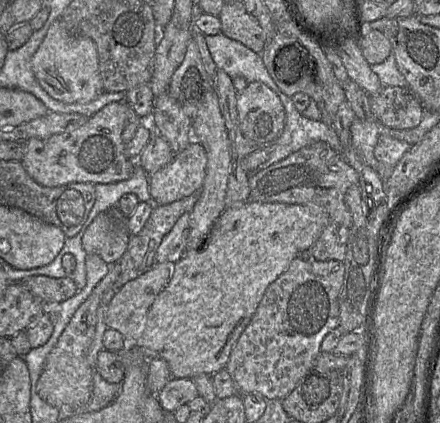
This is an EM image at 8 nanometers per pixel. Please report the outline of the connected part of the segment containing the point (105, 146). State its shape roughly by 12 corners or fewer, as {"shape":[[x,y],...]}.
{"shape":[[126,101],[69,132],[25,142],[46,187],[129,179]]}

